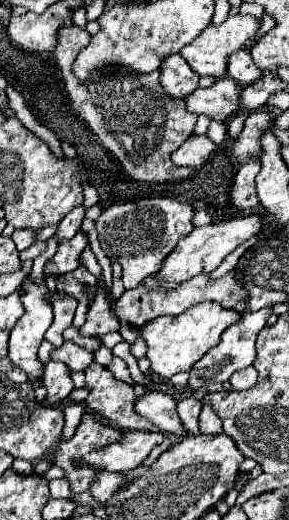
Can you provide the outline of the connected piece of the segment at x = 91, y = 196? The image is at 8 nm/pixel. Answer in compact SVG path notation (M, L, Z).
M82 179L82 189L84 189L84 197L86 197L86 201L84 201L84 209L88 209L88 207L92 207L94 203L98 203L96 189L94 189L86 179Z

